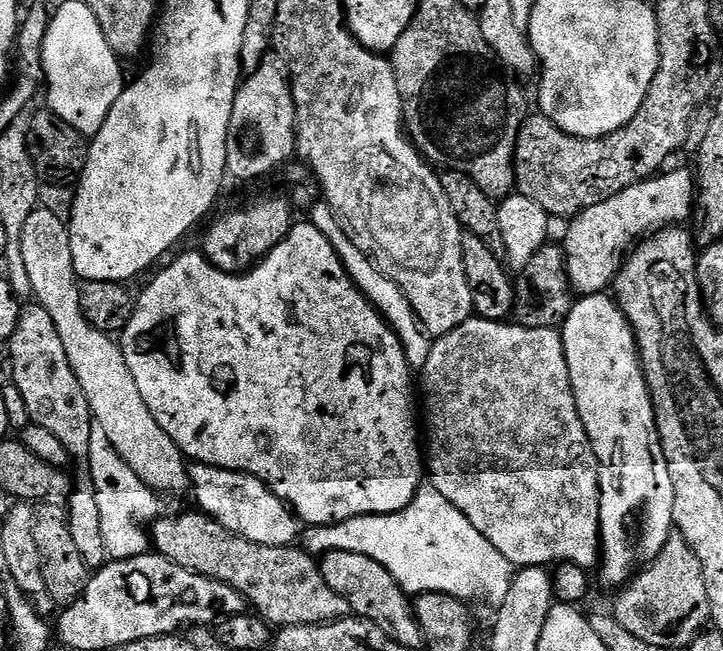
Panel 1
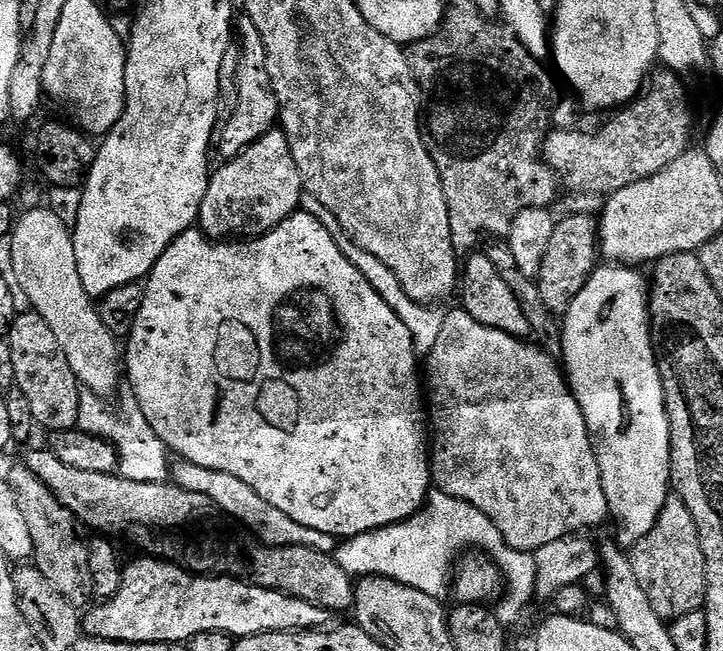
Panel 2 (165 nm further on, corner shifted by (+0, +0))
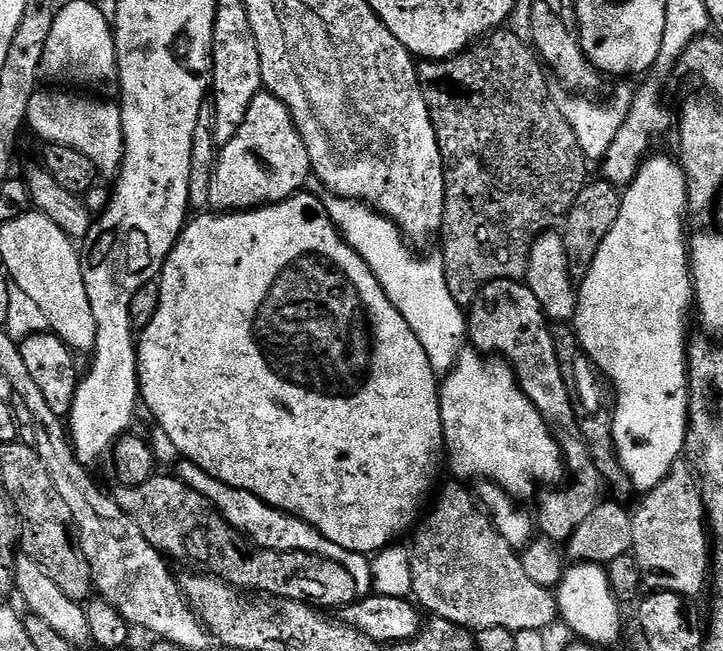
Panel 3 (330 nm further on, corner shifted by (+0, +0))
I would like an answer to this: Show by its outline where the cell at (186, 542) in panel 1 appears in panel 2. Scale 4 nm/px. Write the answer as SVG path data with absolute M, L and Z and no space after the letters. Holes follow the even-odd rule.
M36 448L33 452L28 452L22 457L22 463L28 471L34 473L39 480L48 487L50 494L54 494L54 498L58 498L58 502L62 502L62 506L66 506L66 510L70 510L70 514L74 514L80 520L81 525L85 529L91 530L91 528L97 528L97 533L110 534L106 532L113 532L116 536L125 536L132 544L137 544L141 548L141 553L147 554L152 558L159 558L161 560L167 560L169 564L177 564L180 568L185 568L188 572L193 574L199 574L201 576L230 576L233 580L245 580L248 584L254 586L262 586L263 588L269 588L270 590L278 590L279 592L285 592L296 598L306 598L306 602L314 602L319 608L325 608L328 612L333 614L339 614L339 612L349 611L352 608L354 602L354 594L356 593L354 587L353 577L346 574L346 570L342 570L342 566L338 566L335 555L319 552L313 548L307 548L306 546L278 546L273 548L267 544L261 544L259 540L253 538L237 521L233 520L231 516L227 516L225 512L222 512L213 500L206 498L206 494L198 494L194 490L182 490L177 484L171 482L165 482L159 484L158 482L130 482L130 478L119 474L94 474L90 470L78 470L74 466L66 466L66 462L54 455L50 450L44 452L40 448Z

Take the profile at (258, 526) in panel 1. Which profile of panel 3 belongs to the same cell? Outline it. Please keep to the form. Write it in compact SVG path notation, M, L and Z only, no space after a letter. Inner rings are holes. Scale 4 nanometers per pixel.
M181 459L176 464L174 472L182 483L189 484L191 488L198 490L198 494L205 496L223 514L224 520L230 522L230 526L234 526L243 536L248 537L256 547L279 552L305 552L321 556L330 562L338 562L338 566L342 566L350 573L350 578L354 578L357 597L363 598L369 595L370 560L365 553L342 550L342 546L334 546L334 542L330 542L330 538L326 538L321 532L314 530L314 526L310 526L297 516L291 516L288 512L283 512L262 502L246 490L226 486L226 482L206 474L206 470L202 470L194 462Z

